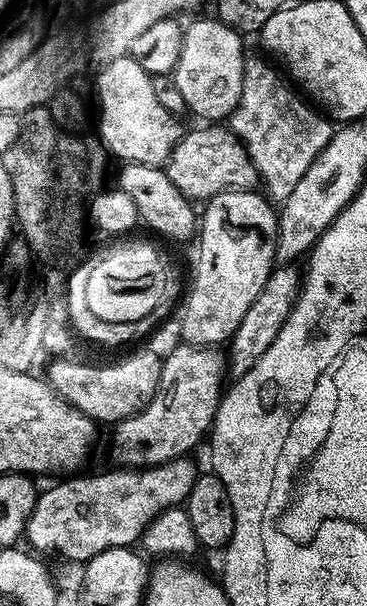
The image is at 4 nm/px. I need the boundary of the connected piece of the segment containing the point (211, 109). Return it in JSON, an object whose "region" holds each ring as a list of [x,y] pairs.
{"region":[[[210,18],[210,20],[197,20],[188,25],[185,31],[185,51],[181,55],[181,61],[177,64],[177,71],[172,73],[172,80],[177,82],[177,90],[185,99],[185,104],[197,116],[202,116],[205,122],[221,122],[232,116],[241,102],[245,86],[245,44],[242,33],[232,28],[230,24],[224,24],[222,20]]]}

